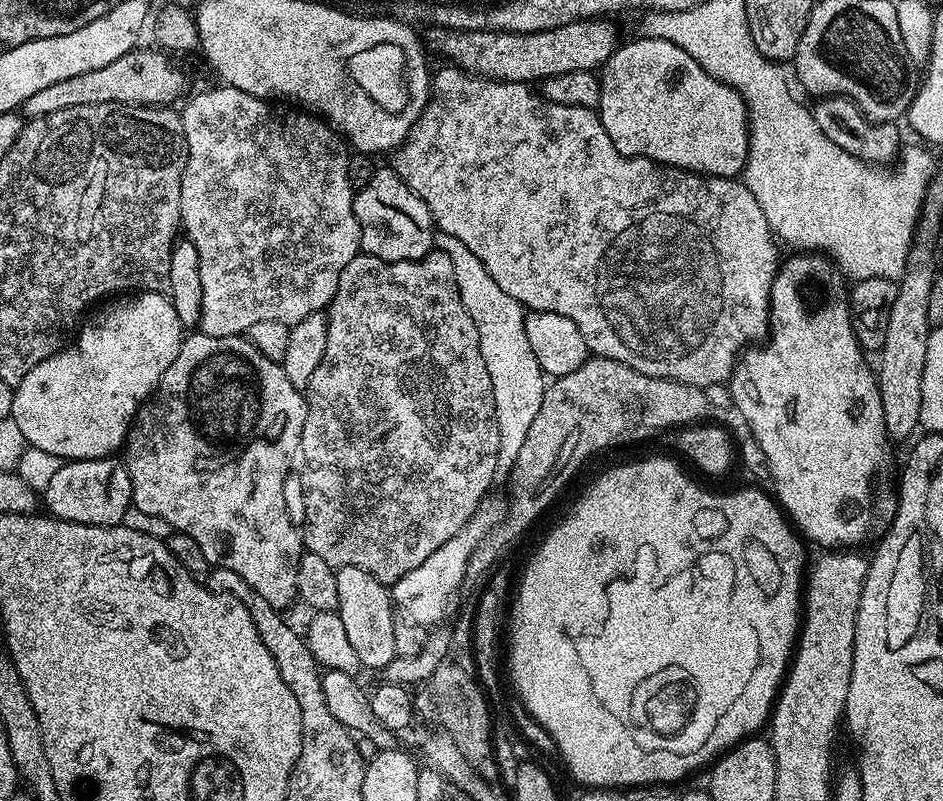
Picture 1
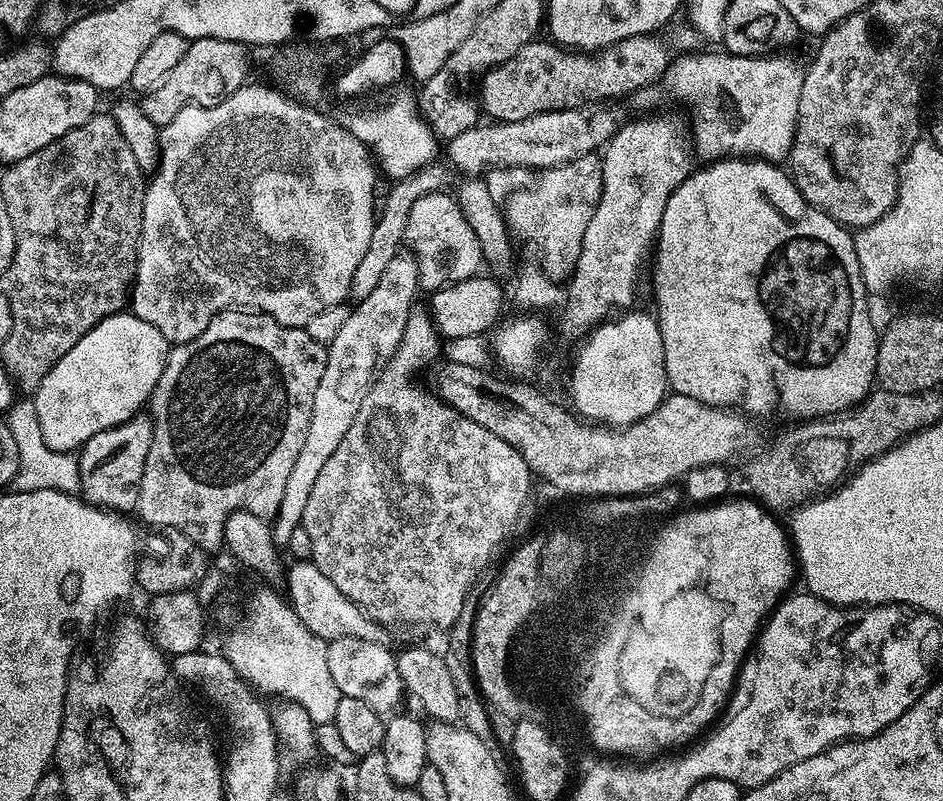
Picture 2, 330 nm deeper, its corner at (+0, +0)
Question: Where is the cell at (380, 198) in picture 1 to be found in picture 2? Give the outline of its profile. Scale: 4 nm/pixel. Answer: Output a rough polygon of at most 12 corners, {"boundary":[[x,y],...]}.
{"boundary":[[457,197],[410,206],[403,243],[429,293],[484,264]]}

